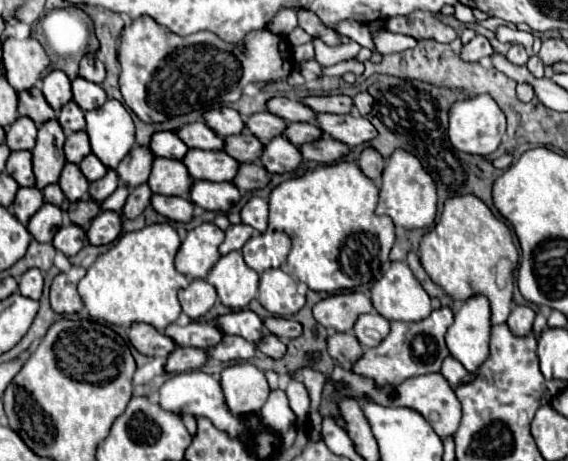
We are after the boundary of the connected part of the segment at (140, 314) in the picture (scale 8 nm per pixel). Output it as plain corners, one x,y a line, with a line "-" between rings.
155,223
133,233
123,233
107,253
97,257
87,269
87,275
79,281
79,295
89,315
121,327
147,323
163,333
181,313
177,301
179,289
189,285
189,279
173,265
179,245
181,239
177,231
167,223

